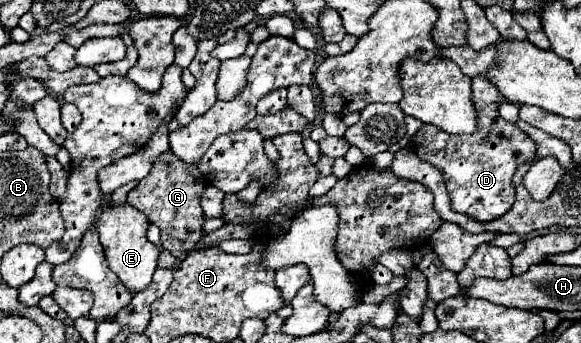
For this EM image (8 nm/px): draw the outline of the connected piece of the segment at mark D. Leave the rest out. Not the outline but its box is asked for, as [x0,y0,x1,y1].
[411,76,537,222]

